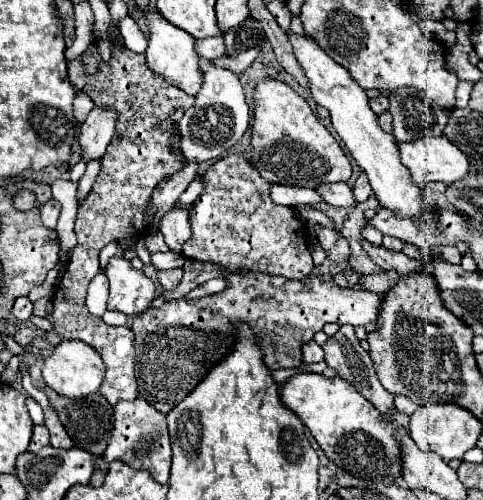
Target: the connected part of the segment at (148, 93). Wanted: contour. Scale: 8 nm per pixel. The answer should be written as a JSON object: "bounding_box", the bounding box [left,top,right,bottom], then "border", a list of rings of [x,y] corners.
{"bounding_box":[46,36,194,406],"border":[[[110,36],[110,62],[100,58],[98,46],[92,46],[92,54],[100,60],[100,70],[96,74],[84,74],[84,64],[80,58],[68,62],[70,82],[86,92],[96,106],[106,106],[118,110],[118,126],[116,136],[108,144],[106,154],[102,156],[102,170],[90,190],[90,194],[82,200],[76,216],[74,234],[78,238],[76,248],[70,254],[66,272],[56,286],[54,292],[54,308],[46,316],[46,320],[54,326],[54,332],[60,340],[82,340],[90,344],[106,364],[104,384],[100,388],[102,396],[114,406],[120,400],[138,398],[136,376],[134,376],[134,334],[130,328],[108,326],[102,318],[96,318],[86,308],[86,290],[90,280],[100,272],[98,254],[110,242],[118,242],[122,238],[136,238],[142,230],[148,230],[148,202],[152,198],[152,190],[164,178],[178,172],[186,158],[180,160],[172,152],[172,138],[180,136],[178,124],[172,120],[174,110],[188,110],[192,106],[194,96],[184,94],[180,88],[174,88],[170,82],[164,82],[160,74],[152,74],[148,64],[144,62],[144,54],[136,54],[124,46],[124,40],[118,42]]]}

